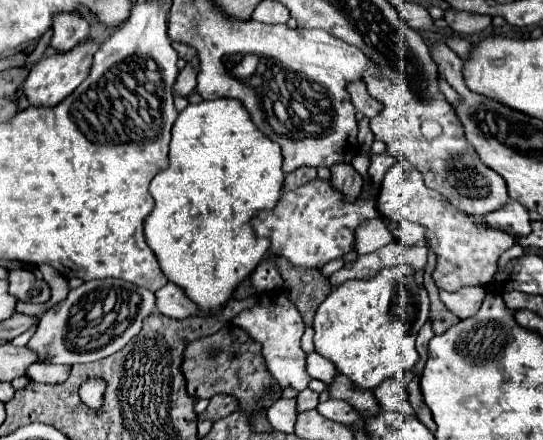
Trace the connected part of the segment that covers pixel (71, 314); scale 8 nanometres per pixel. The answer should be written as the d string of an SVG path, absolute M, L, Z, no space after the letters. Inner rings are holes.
M96 279L86 281L76 289L70 289L68 297L50 307L38 323L28 347L34 349L40 361L54 361L62 365L92 363L120 351L142 329L146 315L154 311L154 293L136 287L122 279ZM96 303L102 303L102 317L116 305L116 321L102 323L102 317L90 317Z

